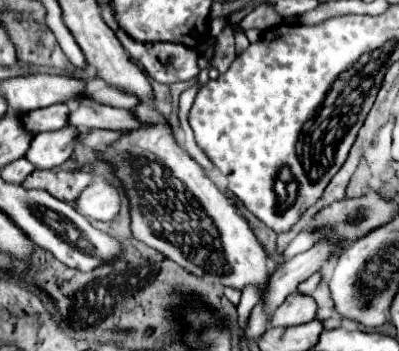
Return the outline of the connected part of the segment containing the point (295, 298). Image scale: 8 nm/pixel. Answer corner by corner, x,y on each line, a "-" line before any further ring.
292,292
284,300
284,304
280,304
274,310
274,314
270,318
270,324
272,326
298,326
298,324
314,320
316,312
318,312
318,304
312,296

